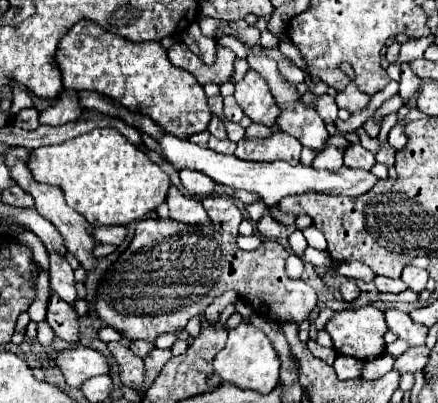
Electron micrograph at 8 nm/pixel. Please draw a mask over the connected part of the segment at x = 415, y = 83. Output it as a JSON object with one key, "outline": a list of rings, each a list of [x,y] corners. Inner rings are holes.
{"outline":[[[408,64],[402,66],[402,76],[400,76],[400,96],[408,104],[410,98],[418,92],[420,88],[420,78],[410,70]]]}

